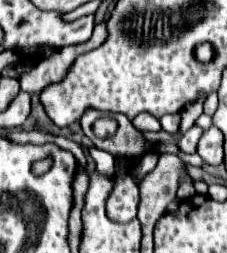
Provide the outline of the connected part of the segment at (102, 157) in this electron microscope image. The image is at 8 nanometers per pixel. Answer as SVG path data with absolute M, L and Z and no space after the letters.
M88 146L88 154L90 158L96 162L96 172L104 174L104 176L114 176L116 174L116 158L96 146Z

